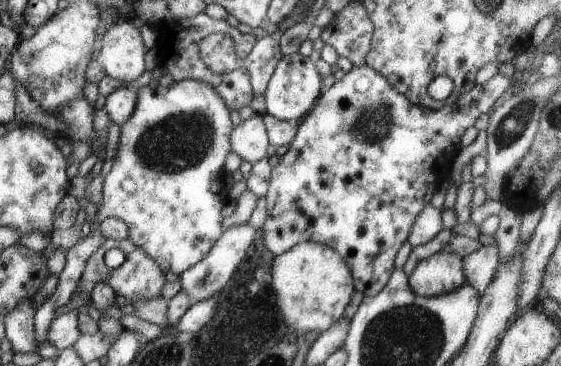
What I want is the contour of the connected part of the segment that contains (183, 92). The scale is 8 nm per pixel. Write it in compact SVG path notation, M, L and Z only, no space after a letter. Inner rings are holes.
M181 79L173 81L167 87L157 85L156 88L149 88L146 85L139 87L135 92L133 110L119 125L118 145L111 159L111 168L102 180L102 197L101 202L96 204L94 223L87 236L69 248L65 254L63 270L57 275L58 283L53 292L34 310L32 323L36 350L46 340L49 323L54 319L53 311L71 299L86 260L105 242L99 230L102 220L107 217L121 219L127 225L128 239L158 264L161 273L173 272L177 275L205 258L224 231L219 211L225 202L226 188L223 177L227 172L223 167L223 160L231 151L231 110L225 106L222 98L209 83L199 79Z

